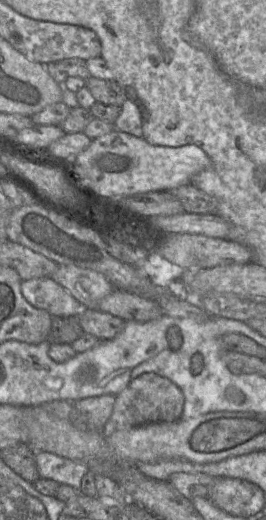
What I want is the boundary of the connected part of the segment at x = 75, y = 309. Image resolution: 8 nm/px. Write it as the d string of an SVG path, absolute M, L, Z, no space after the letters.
M50 277L24 280L20 288L33 307L47 311L52 317L77 317L87 309Z

